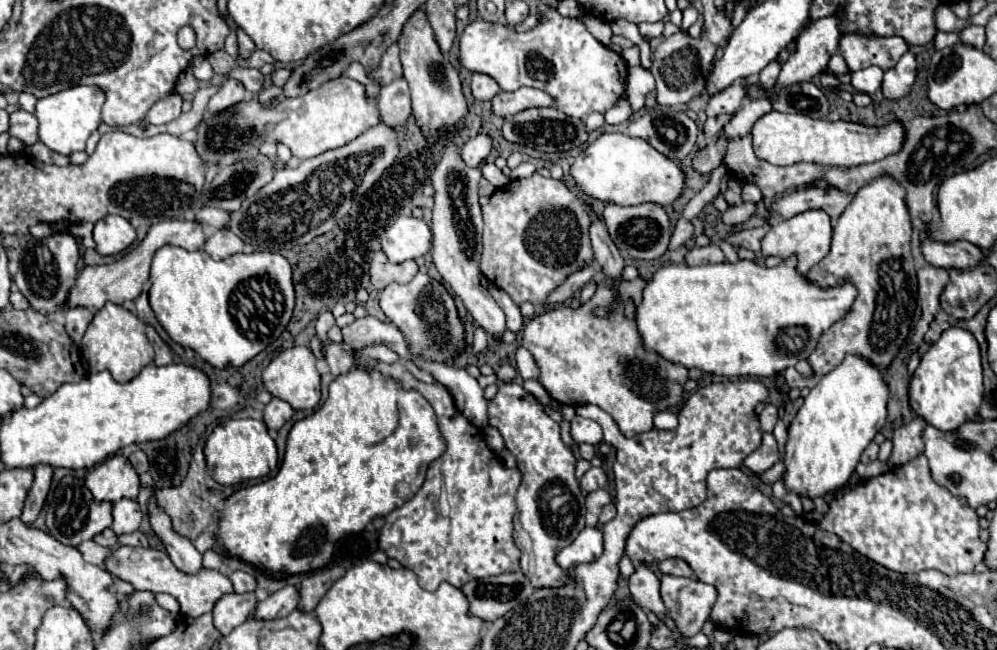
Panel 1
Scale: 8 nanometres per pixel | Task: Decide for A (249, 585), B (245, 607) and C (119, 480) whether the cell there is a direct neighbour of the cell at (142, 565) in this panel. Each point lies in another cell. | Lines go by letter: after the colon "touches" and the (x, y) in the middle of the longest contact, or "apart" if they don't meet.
A: touches (231, 583)
B: touches (219, 599)
C: apart

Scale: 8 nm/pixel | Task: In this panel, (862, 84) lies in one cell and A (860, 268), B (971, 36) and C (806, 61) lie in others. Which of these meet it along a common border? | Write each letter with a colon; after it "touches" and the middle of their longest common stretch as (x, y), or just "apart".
A: apart
B: apart
C: apart

